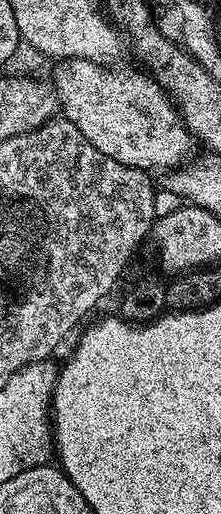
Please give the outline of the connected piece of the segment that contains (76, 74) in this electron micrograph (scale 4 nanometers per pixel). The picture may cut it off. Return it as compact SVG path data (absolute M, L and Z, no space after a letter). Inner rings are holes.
M62 60L51 75L51 83L57 91L60 111L64 119L77 127L79 134L107 158L123 162L123 166L154 170L174 170L190 159L189 151L195 145L195 137L177 110L177 105L168 92L164 92L157 81L139 72L124 72L118 66L97 64L93 60Z

